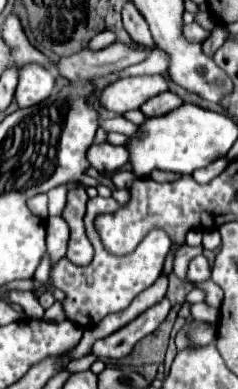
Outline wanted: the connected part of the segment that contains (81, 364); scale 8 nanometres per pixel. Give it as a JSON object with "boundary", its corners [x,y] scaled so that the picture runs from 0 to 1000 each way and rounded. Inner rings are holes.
{"boundary":[[[374,905],[374,910],[357,910],[349,920],[298,925],[298,931],[290,931],[290,941],[282,941],[282,951],[298,951],[298,956],[340,956],[340,951],[366,951],[366,946],[374,946],[399,925],[408,925],[408,915],[391,915],[391,910]]]}

